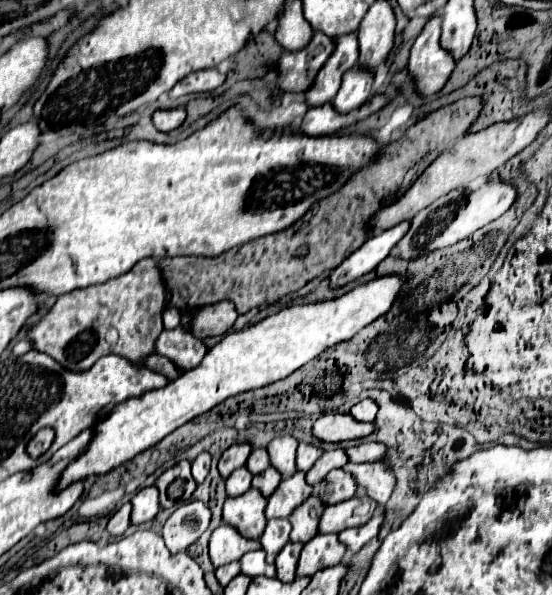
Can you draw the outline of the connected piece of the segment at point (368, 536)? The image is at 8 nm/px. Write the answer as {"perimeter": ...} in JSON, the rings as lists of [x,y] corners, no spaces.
{"perimeter":[[[382,506],[376,508],[376,514],[372,516],[372,520],[370,520],[368,524],[358,526],[358,528],[352,528],[352,530],[344,530],[344,532],[338,534],[338,538],[340,538],[342,544],[346,544],[348,552],[354,554],[354,552],[358,552],[366,542],[370,542],[370,540],[378,534],[380,524],[382,524]]]}

